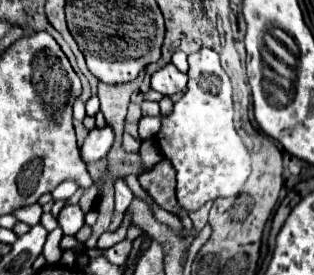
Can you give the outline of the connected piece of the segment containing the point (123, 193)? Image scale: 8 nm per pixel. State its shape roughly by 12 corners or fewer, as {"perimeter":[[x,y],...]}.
{"perimeter":[[122,178],[116,180],[116,208],[110,230],[122,222],[122,214],[134,200]]}

